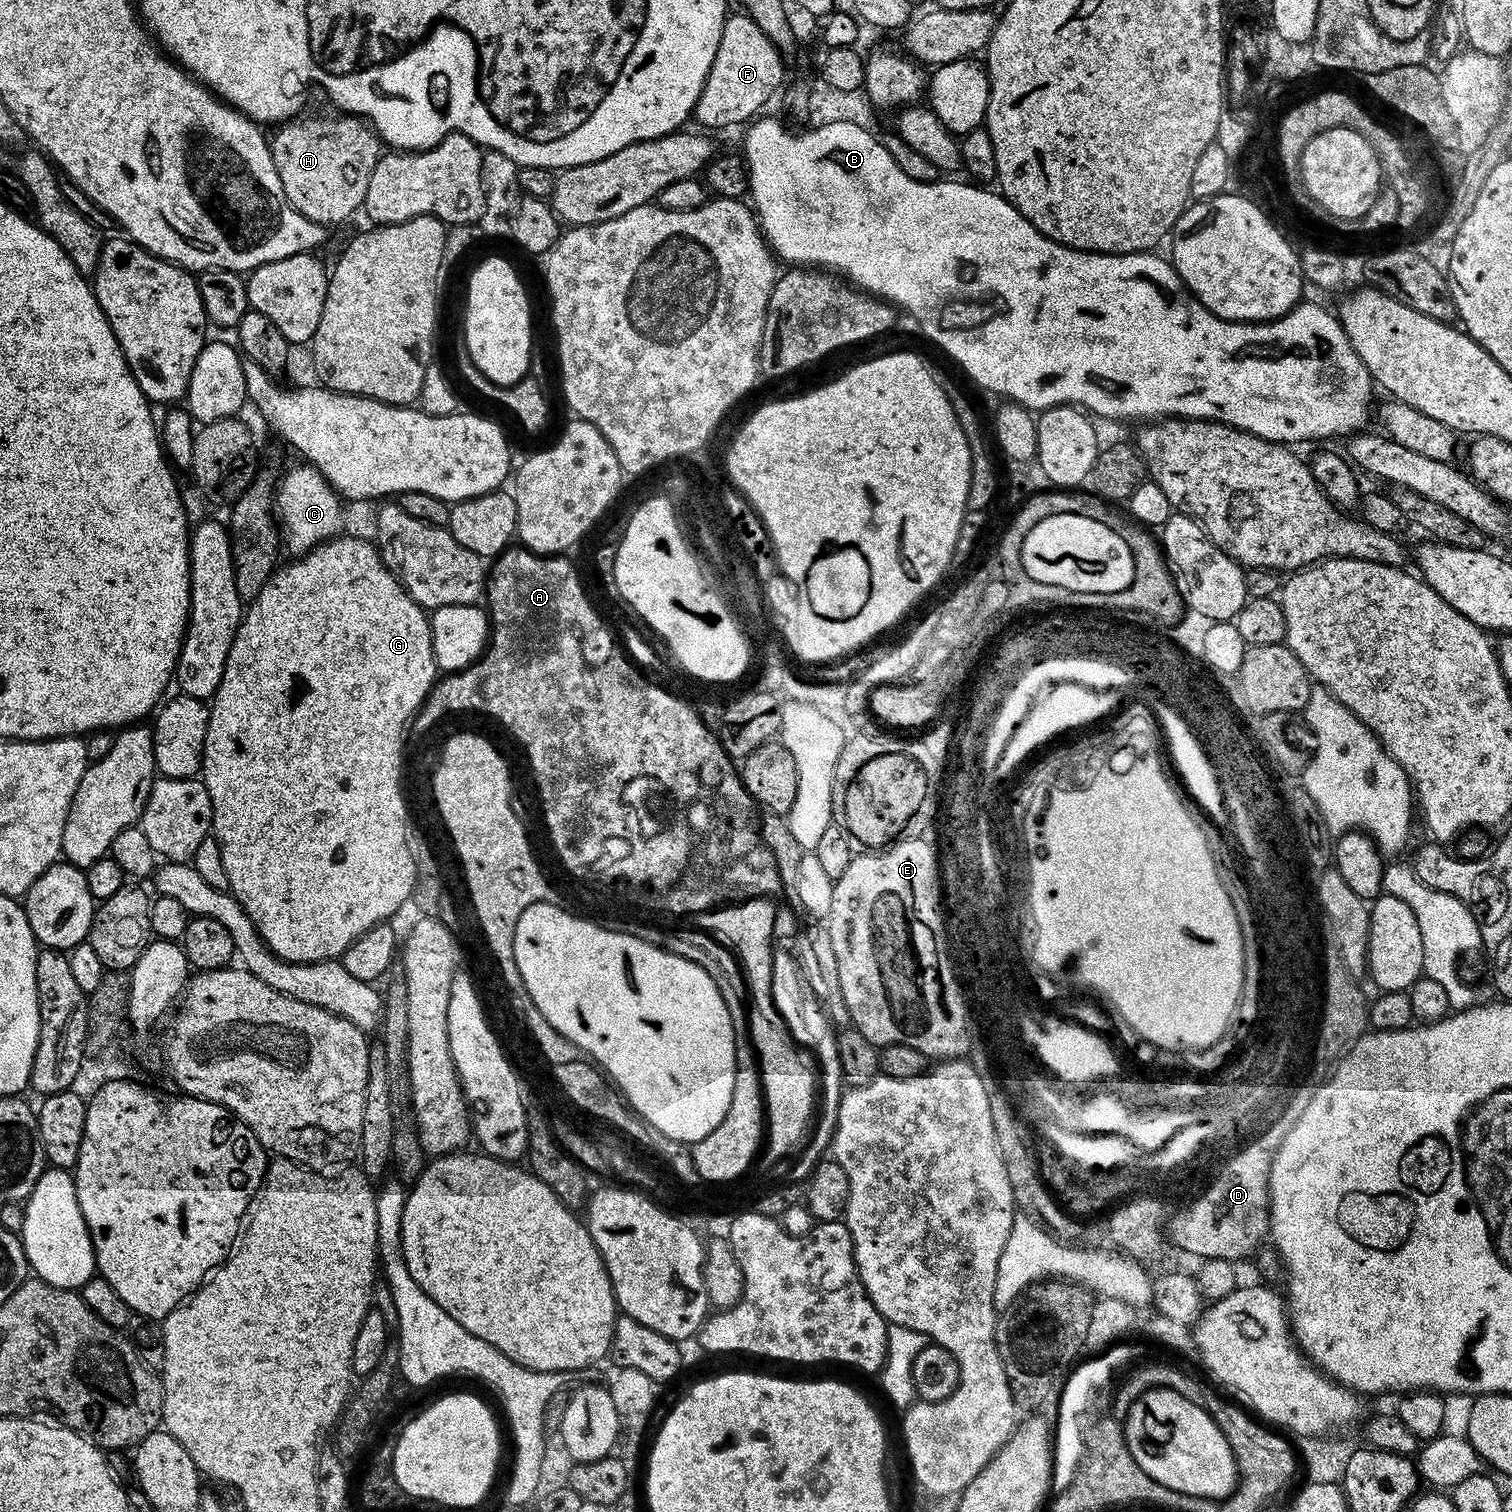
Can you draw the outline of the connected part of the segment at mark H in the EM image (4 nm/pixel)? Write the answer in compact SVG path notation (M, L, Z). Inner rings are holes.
M347 114L336 116L308 116L293 118L277 127L270 136L276 177L282 181L282 190L298 214L325 226L340 224L359 213L364 206L366 186L370 186L370 174L382 155L382 141L361 117Z

